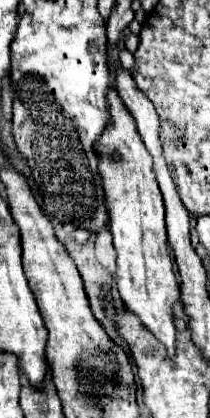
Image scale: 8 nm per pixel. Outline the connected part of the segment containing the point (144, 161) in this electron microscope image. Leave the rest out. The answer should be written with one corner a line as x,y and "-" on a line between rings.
114,89
108,93
108,101
112,105
112,125
104,129
104,137
96,143
96,151
100,153
100,175
104,175
104,193
108,193
110,233
114,235
116,249
114,283
126,309
166,345
168,357
174,359
178,331
174,305
180,303
180,283
176,281
174,263
168,253
164,201
152,177
152,157
136,133
136,123
128,117
128,109
124,109

